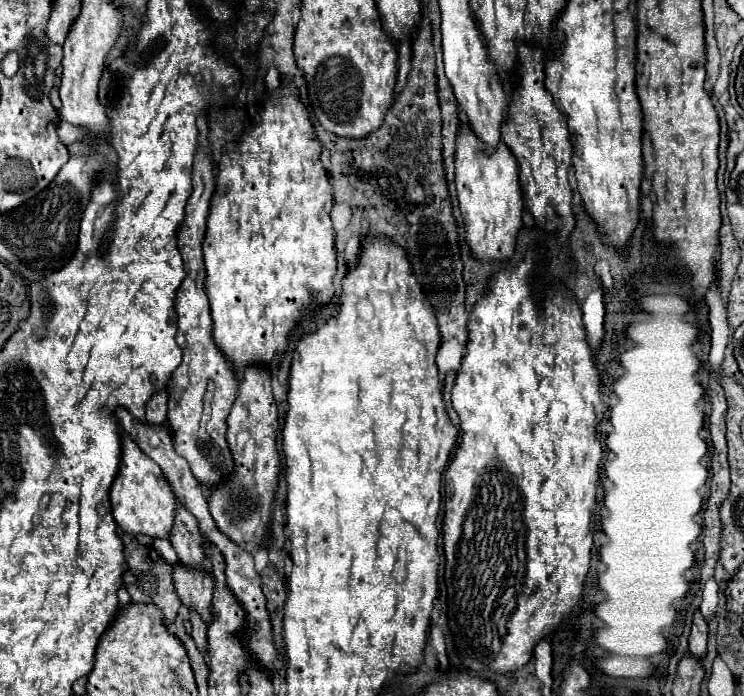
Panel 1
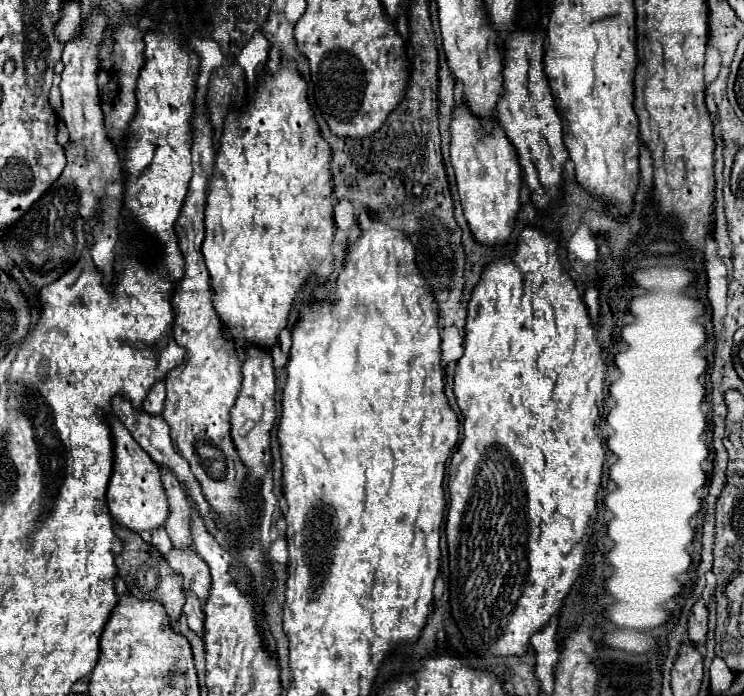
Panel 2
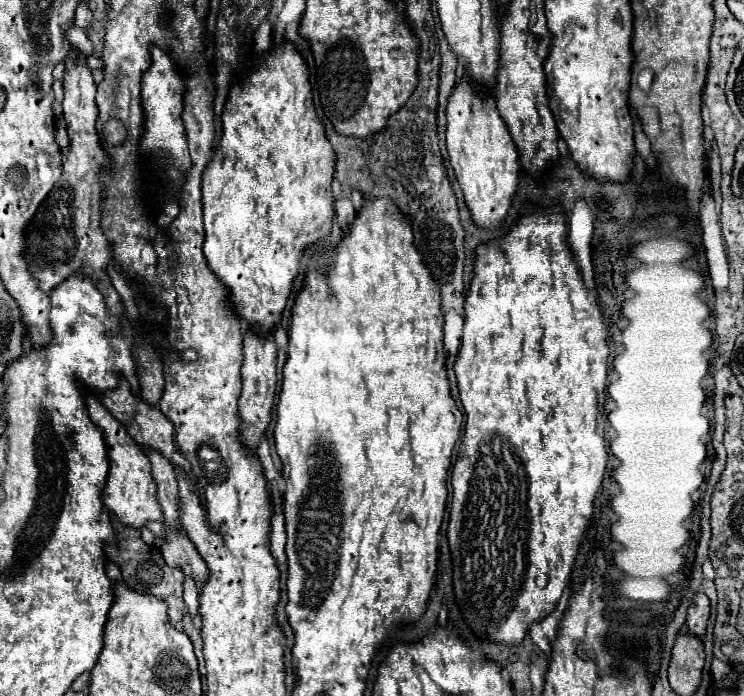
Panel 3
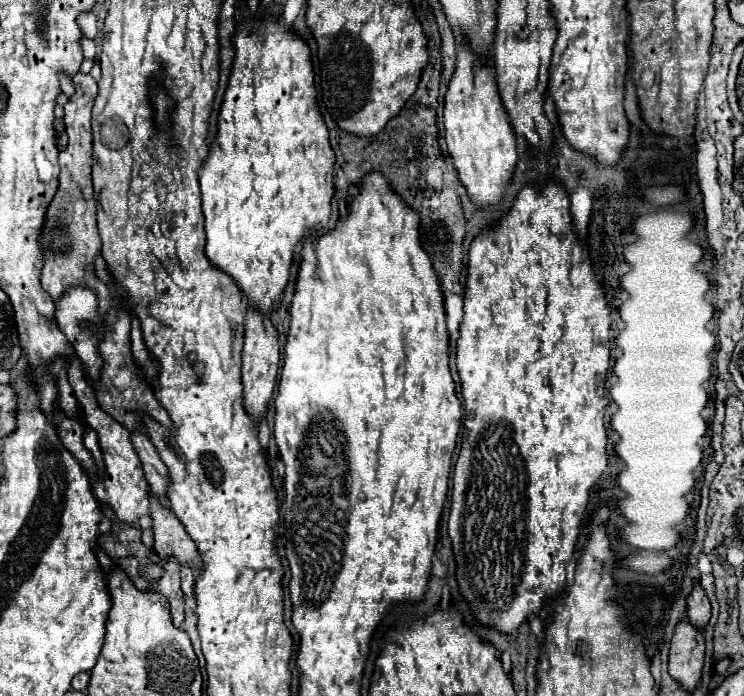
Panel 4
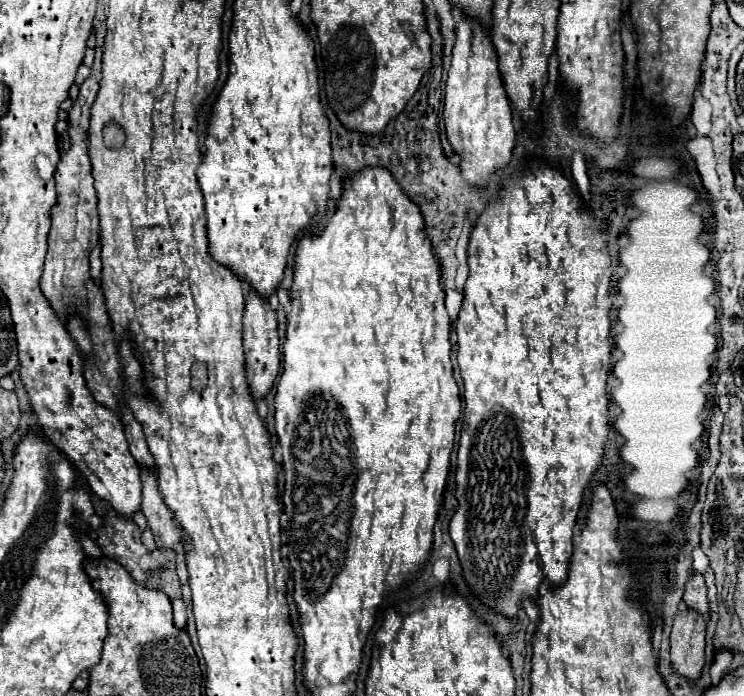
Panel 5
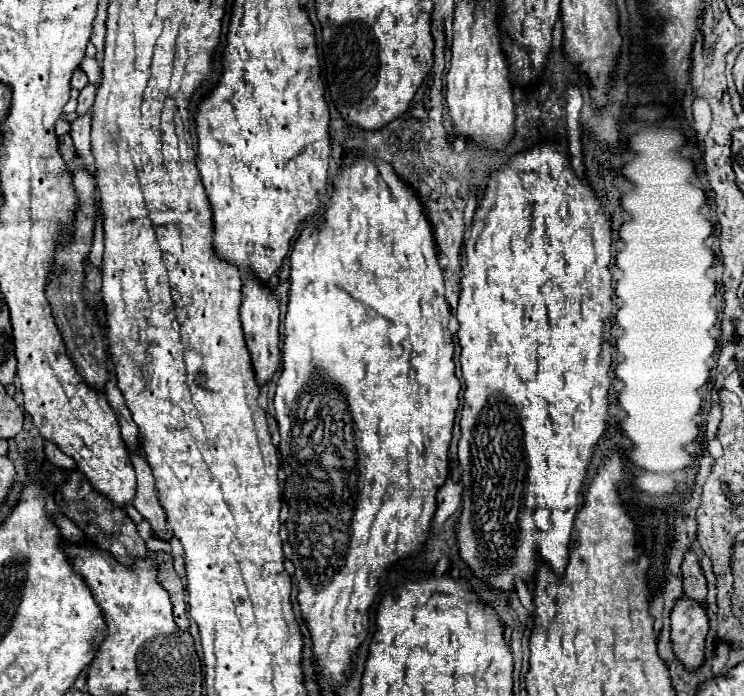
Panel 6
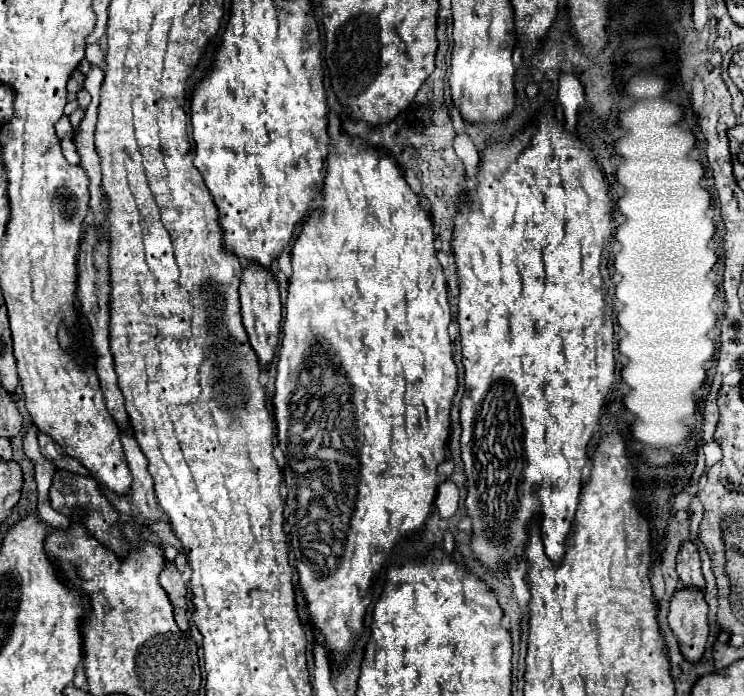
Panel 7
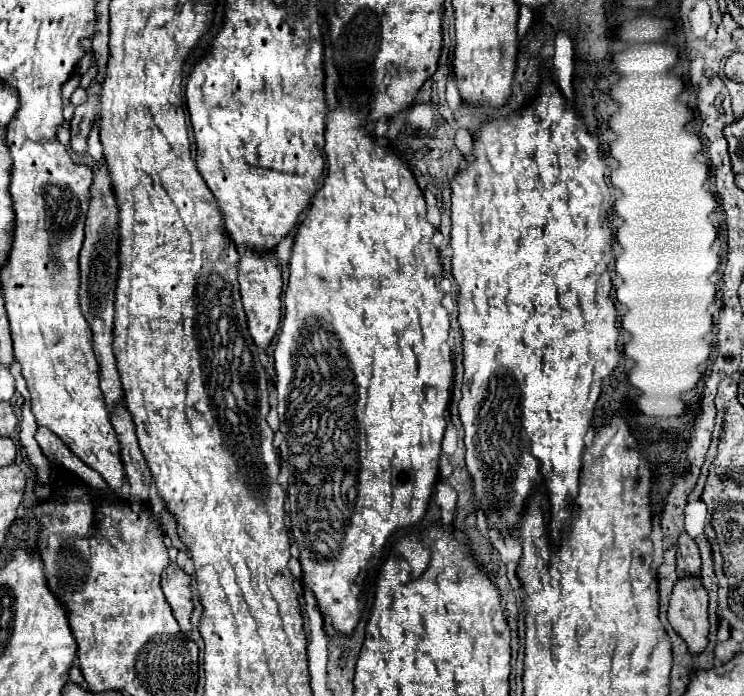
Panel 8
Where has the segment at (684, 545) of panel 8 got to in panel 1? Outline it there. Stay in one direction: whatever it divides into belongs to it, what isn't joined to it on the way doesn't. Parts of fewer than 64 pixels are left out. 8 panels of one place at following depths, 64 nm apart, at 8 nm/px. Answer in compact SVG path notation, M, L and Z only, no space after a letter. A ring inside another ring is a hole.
M696 610L690 632L690 654L694 654L698 660L706 656L706 640L708 640L708 626L704 616L700 616L700 610Z

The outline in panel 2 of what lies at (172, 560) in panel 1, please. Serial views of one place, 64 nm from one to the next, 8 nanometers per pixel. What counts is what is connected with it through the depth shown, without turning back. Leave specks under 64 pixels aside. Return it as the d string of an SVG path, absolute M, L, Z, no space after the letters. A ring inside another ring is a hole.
M160 528L160 532L152 532L152 544L154 544L164 556L168 556L170 550L172 550L172 542L168 540L168 534L166 534L164 528Z

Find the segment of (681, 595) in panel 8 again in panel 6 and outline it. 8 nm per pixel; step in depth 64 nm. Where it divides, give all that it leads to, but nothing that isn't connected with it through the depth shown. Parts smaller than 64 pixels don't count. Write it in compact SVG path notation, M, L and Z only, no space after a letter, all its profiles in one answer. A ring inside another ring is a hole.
M682 596L680 600L676 600L676 608L672 610L670 620L672 620L672 648L676 658L684 664L686 670L698 670L704 662L704 638L708 632L708 618L704 606Z

